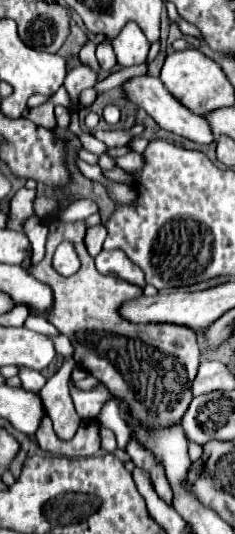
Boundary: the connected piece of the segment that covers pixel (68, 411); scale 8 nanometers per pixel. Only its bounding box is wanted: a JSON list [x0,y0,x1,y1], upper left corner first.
[40,358,80,440]

